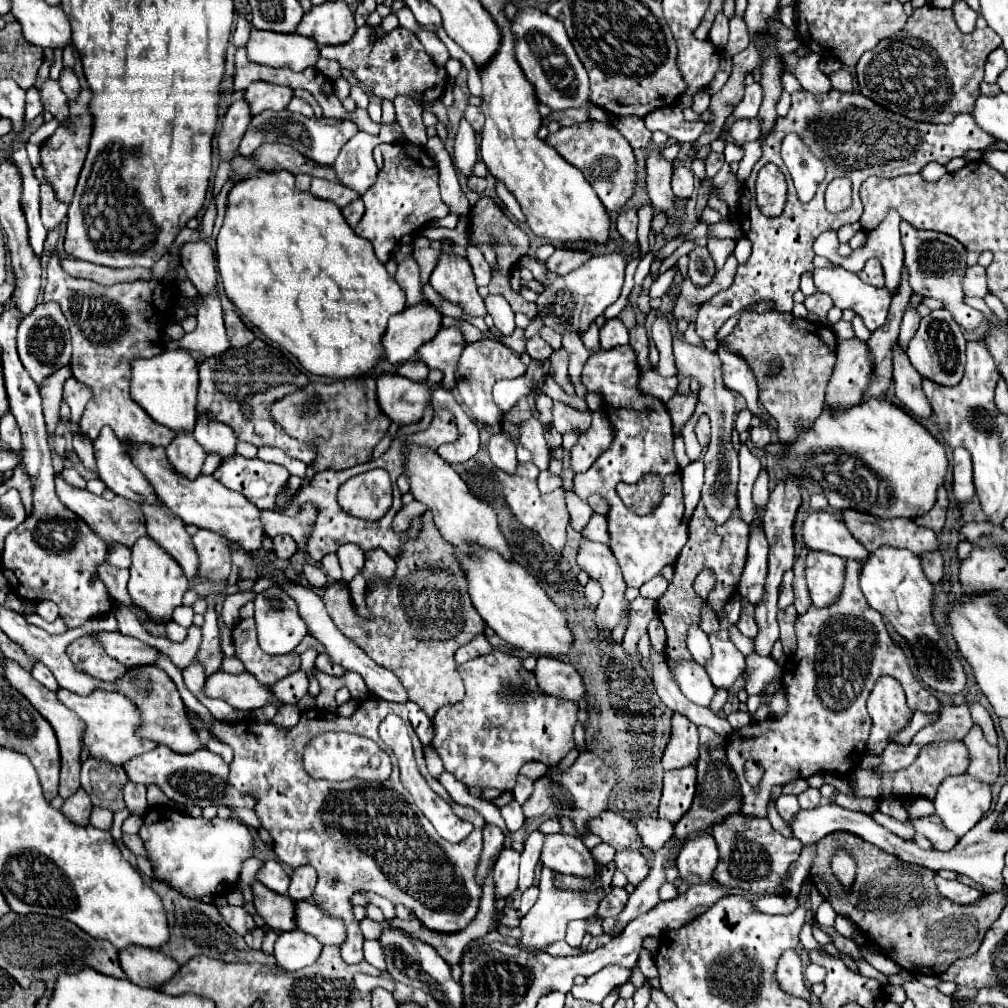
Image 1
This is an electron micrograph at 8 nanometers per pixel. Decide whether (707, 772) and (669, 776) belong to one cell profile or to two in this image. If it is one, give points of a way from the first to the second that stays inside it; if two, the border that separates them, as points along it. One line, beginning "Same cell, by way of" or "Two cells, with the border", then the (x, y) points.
Two cells, with the border (674, 824), (676, 824), (690, 810), (691, 804), (693, 803), (697, 785), (697, 766)

